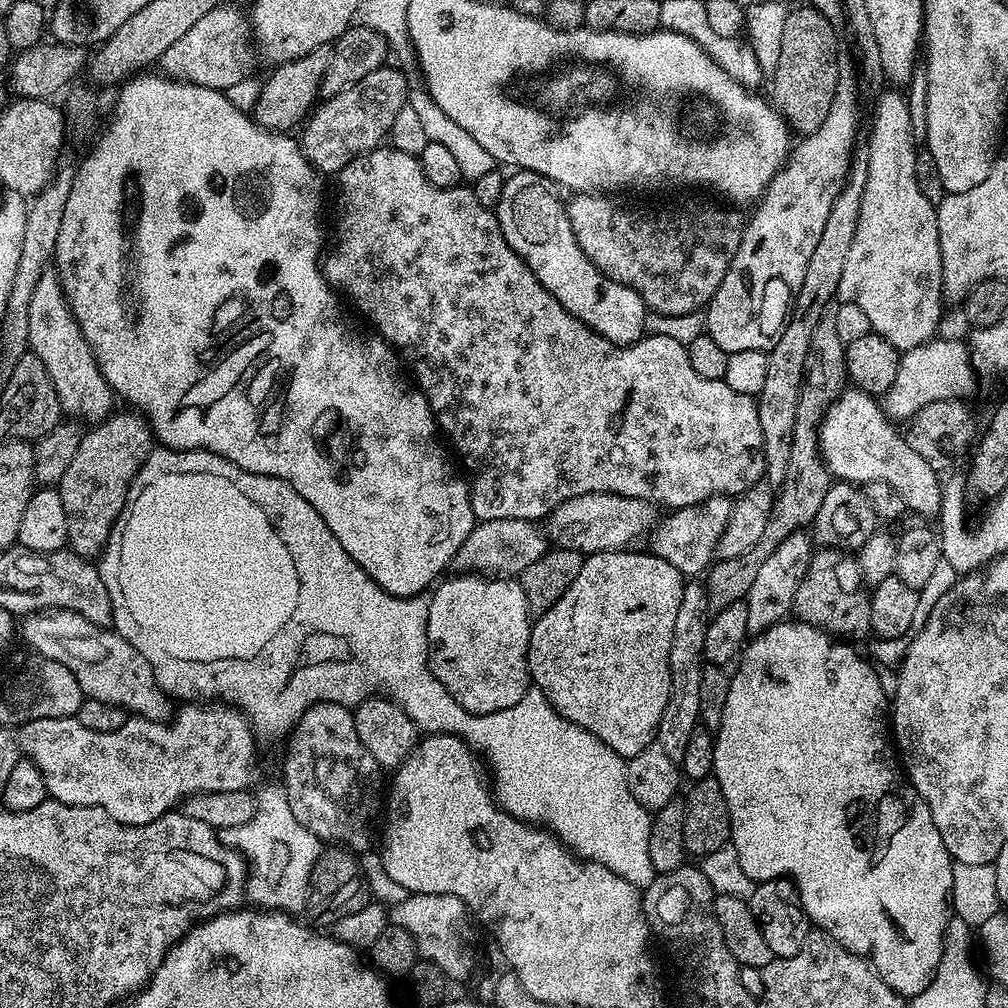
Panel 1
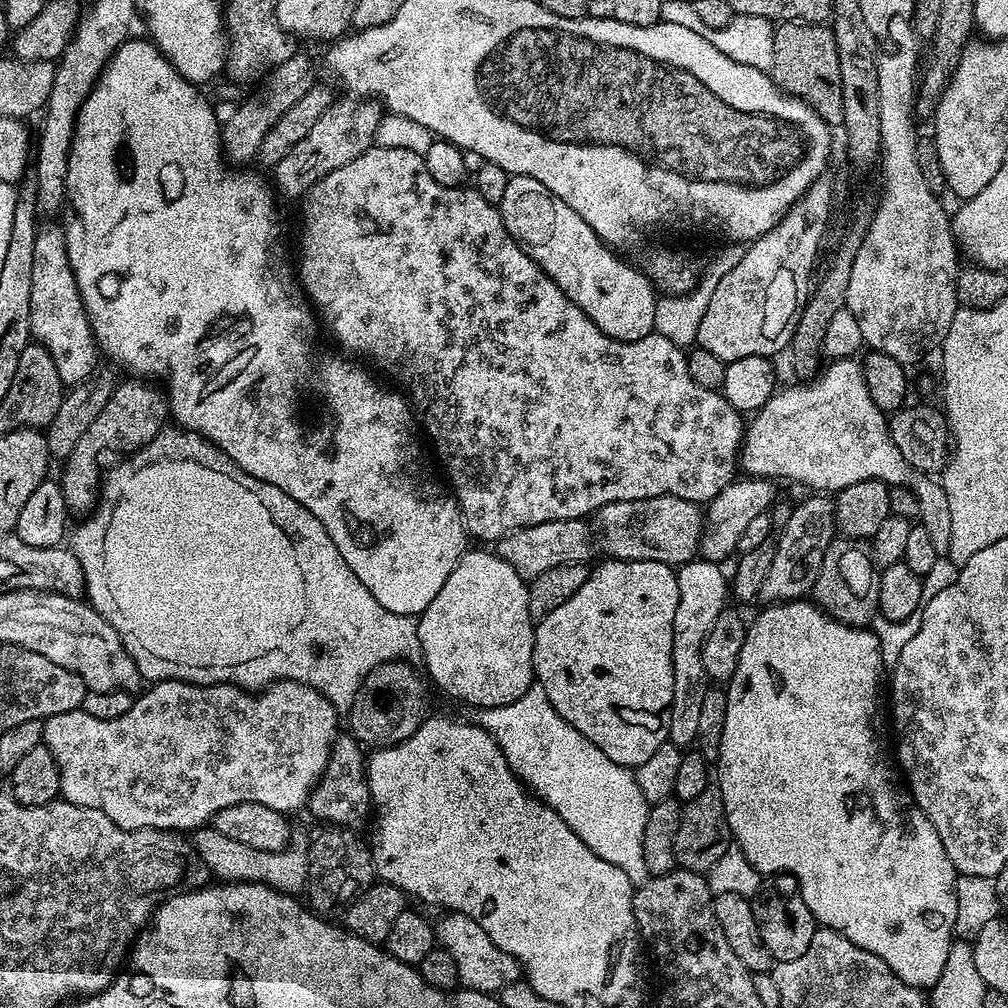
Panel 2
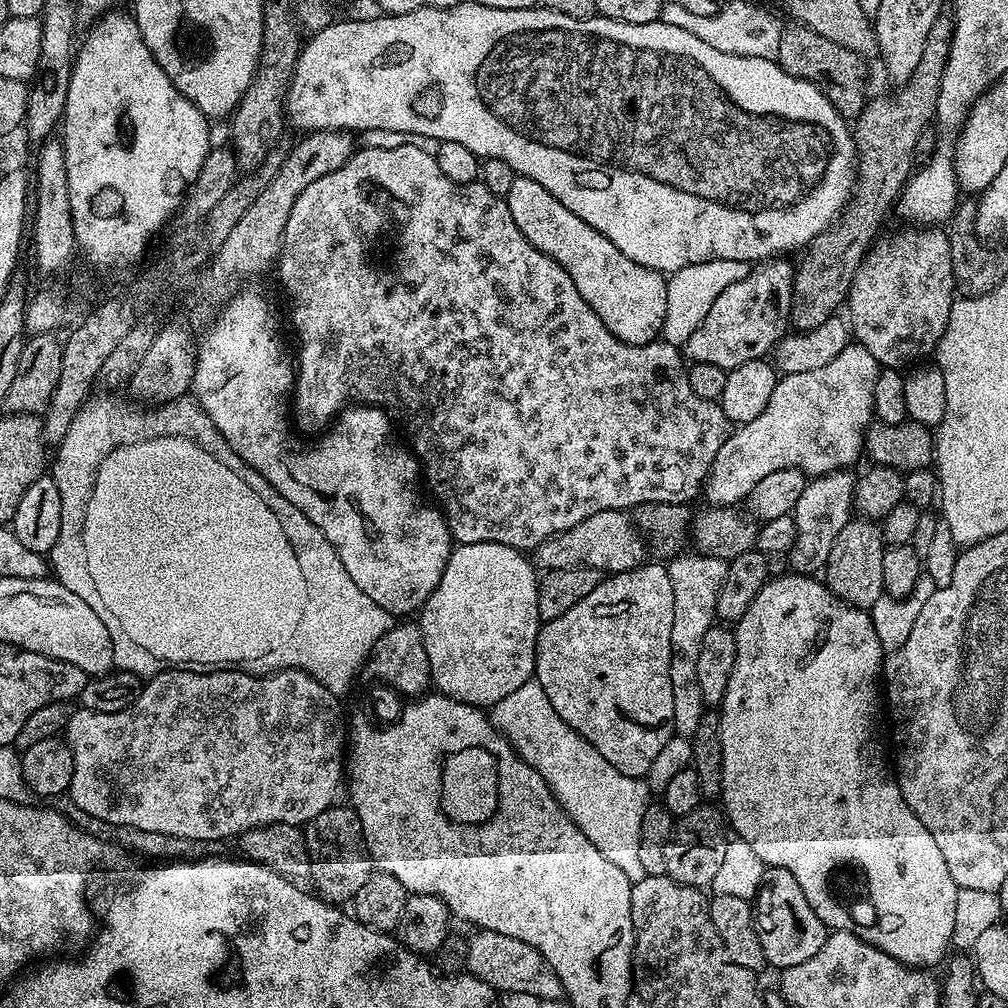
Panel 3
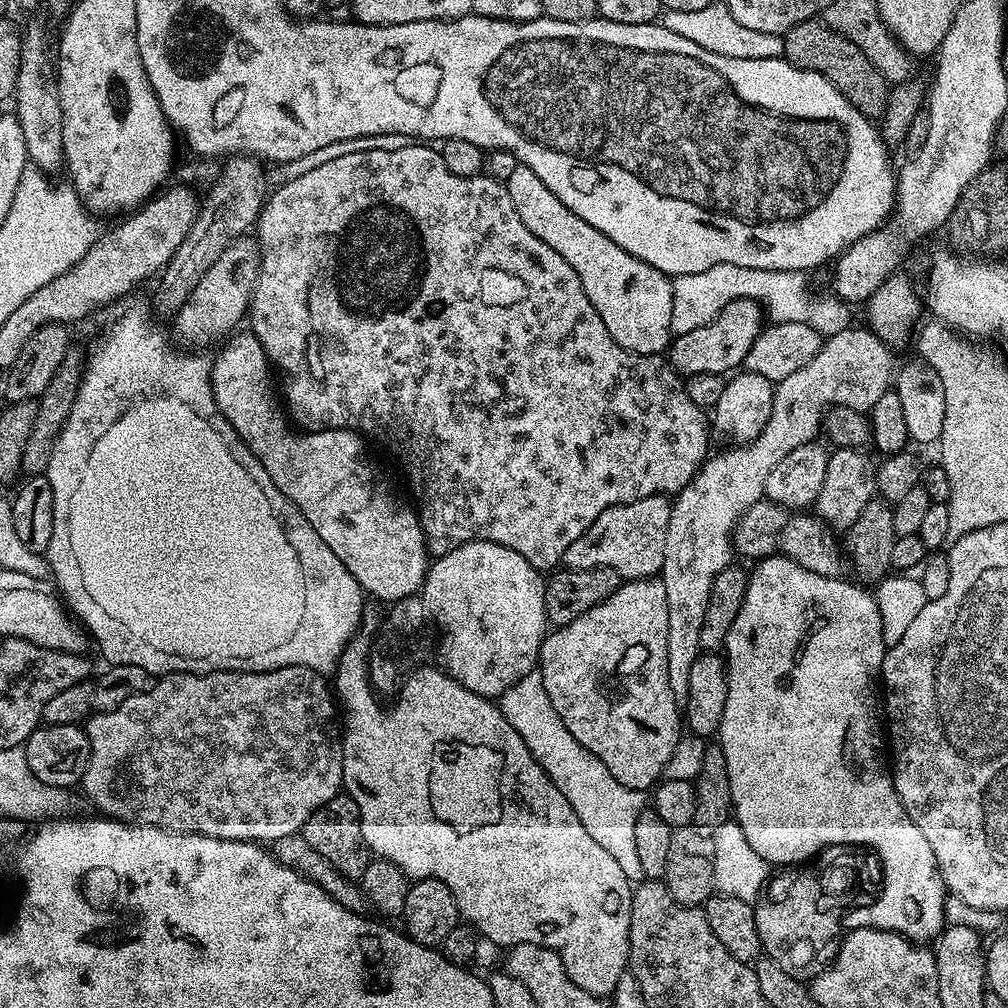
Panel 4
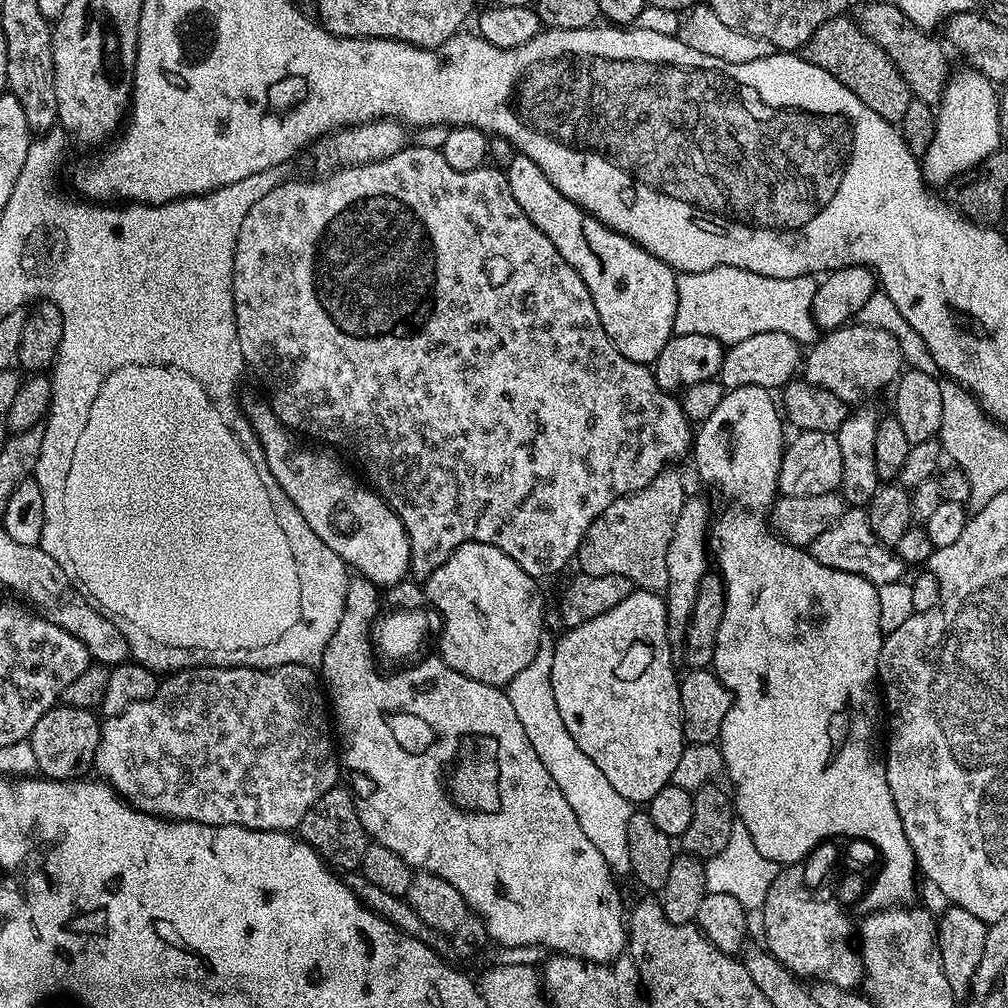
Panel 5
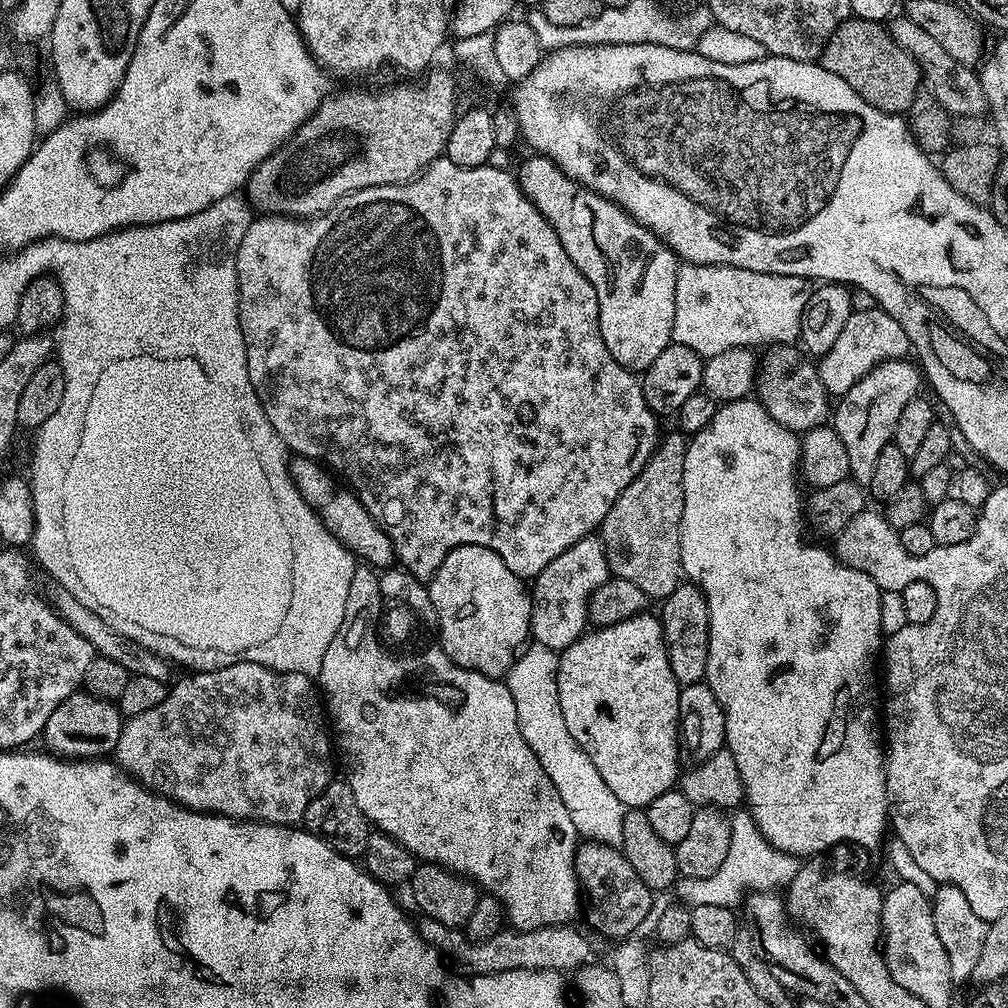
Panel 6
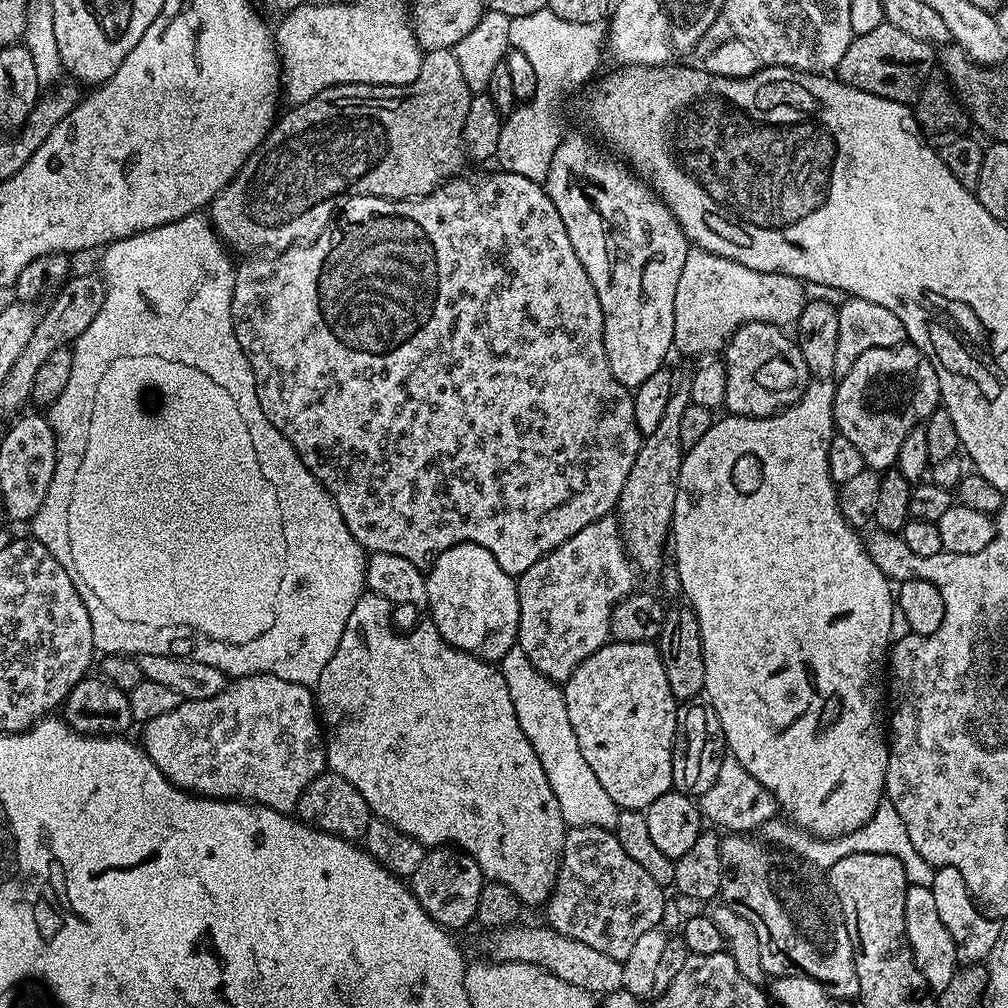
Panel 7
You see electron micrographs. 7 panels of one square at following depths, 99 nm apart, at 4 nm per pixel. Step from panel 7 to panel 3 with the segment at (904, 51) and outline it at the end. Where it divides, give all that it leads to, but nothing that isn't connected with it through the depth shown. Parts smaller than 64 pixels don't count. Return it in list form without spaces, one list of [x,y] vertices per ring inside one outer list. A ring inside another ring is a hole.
[[[793,23],[784,29],[776,60],[786,74],[818,86],[818,90],[830,98],[834,110],[838,110],[844,120],[854,122],[862,114],[866,103],[865,61],[858,54],[846,50],[846,46],[838,46],[838,42],[830,42],[830,38],[822,38],[822,34],[810,30],[804,24]]]

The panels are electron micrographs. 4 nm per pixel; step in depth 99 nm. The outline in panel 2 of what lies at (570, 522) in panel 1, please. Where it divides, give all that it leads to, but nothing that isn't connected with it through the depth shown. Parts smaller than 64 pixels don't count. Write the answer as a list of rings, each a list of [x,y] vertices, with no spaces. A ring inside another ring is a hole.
[[[677,496],[638,498],[630,502],[610,502],[600,508],[600,532],[607,555],[617,560],[657,560],[679,566],[697,555],[700,538],[706,527],[701,505]]]

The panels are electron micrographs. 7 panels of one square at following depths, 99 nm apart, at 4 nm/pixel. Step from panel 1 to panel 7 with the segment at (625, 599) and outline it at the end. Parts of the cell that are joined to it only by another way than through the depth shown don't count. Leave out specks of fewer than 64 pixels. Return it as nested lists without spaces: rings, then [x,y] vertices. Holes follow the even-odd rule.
[[[612,640],[580,663],[562,687],[566,715],[570,717],[570,726],[574,726],[582,758],[586,758],[598,782],[602,782],[606,794],[614,798],[620,809],[646,810],[662,794],[673,791],[672,748],[678,743],[678,701],[670,694],[670,682],[666,682],[666,670],[662,670],[660,650],[655,643]]]

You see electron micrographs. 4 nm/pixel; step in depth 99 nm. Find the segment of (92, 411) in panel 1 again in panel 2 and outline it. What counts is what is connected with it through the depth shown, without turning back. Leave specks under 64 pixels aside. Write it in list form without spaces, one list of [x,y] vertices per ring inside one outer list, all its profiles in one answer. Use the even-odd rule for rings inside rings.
[[[48,222],[45,228],[43,225],[34,238],[34,270],[30,281],[31,339],[54,358],[61,382],[65,386],[75,386],[97,371],[98,345],[92,337],[82,294],[78,294],[76,275],[70,270],[63,227],[52,223],[56,222]]]

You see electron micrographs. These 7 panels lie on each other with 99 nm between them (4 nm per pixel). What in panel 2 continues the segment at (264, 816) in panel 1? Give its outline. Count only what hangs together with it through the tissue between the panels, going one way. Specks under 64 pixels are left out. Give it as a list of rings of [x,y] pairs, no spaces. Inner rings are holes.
[[[209,834],[204,840],[204,853],[199,853],[198,860],[205,864],[210,871],[213,872],[213,877],[219,878],[224,882],[243,882],[245,884],[265,884],[268,888],[277,888],[280,892],[296,894],[308,883],[308,854],[305,845],[302,843],[293,843],[291,847],[283,852],[259,852],[242,842],[234,842],[234,838],[226,838]]]

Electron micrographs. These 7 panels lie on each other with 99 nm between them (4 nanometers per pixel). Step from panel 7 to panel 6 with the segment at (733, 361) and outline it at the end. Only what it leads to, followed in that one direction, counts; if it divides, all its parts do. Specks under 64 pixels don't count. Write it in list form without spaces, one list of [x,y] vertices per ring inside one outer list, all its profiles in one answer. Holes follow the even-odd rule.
[[[774,344],[762,356],[754,385],[755,399],[759,400],[774,418],[786,430],[797,434],[809,432],[812,428],[823,428],[830,420],[830,394],[824,388],[819,367],[812,364],[799,352],[799,347],[791,344]]]

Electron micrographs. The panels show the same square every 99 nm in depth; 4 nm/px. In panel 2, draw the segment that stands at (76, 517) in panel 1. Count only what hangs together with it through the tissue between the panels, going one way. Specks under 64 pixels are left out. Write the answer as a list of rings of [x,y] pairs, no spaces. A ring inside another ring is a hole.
[[[148,378],[122,379],[115,385],[109,401],[103,406],[98,418],[90,423],[74,447],[73,452],[63,461],[64,473],[58,476],[58,483],[69,513],[88,512],[102,496],[102,468],[100,463],[111,452],[132,454],[145,448],[159,432],[164,431],[170,420],[168,397],[159,383]]]

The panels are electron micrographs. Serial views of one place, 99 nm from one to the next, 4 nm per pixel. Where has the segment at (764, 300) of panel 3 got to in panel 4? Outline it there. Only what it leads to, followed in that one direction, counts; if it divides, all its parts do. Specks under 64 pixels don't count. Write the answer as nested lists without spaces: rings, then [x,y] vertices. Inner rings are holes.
[[[735,300],[724,307],[714,322],[704,328],[690,330],[690,334],[675,337],[666,349],[666,359],[672,369],[684,378],[694,374],[731,373],[743,365],[746,354],[750,354],[750,346],[754,346],[765,324],[764,309],[757,301]]]

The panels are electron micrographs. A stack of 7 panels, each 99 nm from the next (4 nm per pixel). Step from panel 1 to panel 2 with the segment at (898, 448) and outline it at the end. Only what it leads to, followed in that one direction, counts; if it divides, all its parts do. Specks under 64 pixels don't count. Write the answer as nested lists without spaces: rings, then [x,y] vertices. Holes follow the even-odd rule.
[[[852,358],[847,360],[833,360],[823,371],[811,377],[807,382],[796,383],[800,384],[792,384],[789,388],[781,387],[779,390],[773,392],[767,402],[747,421],[744,442],[740,445],[739,467],[743,471],[745,468],[748,471],[745,473],[749,477],[777,478],[776,476],[781,476],[784,480],[793,480],[796,484],[805,484],[808,490],[816,494],[835,494],[842,491],[846,486],[854,486],[854,482],[866,482],[867,480],[880,480],[883,484],[889,486],[906,487],[918,498],[918,506],[920,507],[919,519],[922,521],[922,526],[926,530],[926,535],[932,541],[937,557],[947,557],[948,547],[950,546],[950,502],[946,502],[944,485],[939,479],[933,478],[931,475],[917,472],[916,469],[910,466],[910,462],[906,462],[906,458],[902,458],[902,454],[898,454],[898,446],[894,446],[894,438],[890,438],[890,434],[888,433],[888,420],[885,413],[880,412],[878,406],[874,406],[874,398],[870,398],[870,390],[866,390],[866,378],[864,377],[863,367]]]

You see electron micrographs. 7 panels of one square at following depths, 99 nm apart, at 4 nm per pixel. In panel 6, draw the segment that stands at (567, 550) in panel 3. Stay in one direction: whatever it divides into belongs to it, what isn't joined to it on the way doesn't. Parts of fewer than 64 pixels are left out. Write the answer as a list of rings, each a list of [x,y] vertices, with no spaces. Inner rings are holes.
[[[679,430],[665,431],[646,462],[642,474],[622,490],[600,523],[598,535],[604,543],[608,571],[615,579],[634,582],[642,594],[663,602],[682,582],[680,567],[680,523],[684,491],[682,470],[686,466],[688,440]]]

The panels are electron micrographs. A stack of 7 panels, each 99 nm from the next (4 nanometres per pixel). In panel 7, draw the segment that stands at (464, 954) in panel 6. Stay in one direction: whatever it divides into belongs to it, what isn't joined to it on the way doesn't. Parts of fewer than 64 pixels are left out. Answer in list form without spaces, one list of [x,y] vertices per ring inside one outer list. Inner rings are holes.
[[[513,926],[495,931],[492,941],[488,944],[488,952],[493,961],[505,964],[518,962],[519,964],[533,964],[546,969],[550,974],[562,978],[570,986],[578,986],[582,990],[593,994],[607,994],[621,991],[624,984],[623,963],[610,954],[601,954],[586,946],[586,942],[578,942],[574,938],[566,938],[566,934],[558,934],[553,928],[524,928]],[[600,992],[600,993],[599,993]]]

